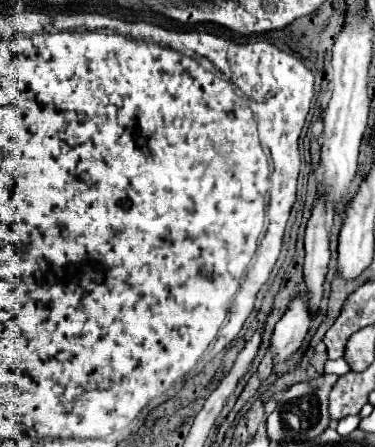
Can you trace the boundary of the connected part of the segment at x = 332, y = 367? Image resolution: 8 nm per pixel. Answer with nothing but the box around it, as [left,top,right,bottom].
[324,358,350,376]

